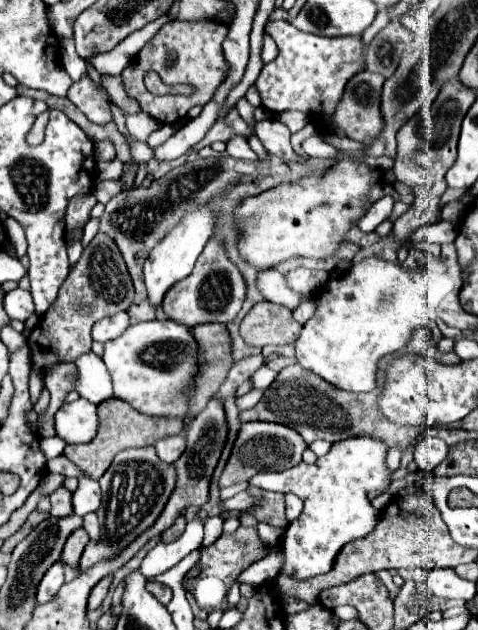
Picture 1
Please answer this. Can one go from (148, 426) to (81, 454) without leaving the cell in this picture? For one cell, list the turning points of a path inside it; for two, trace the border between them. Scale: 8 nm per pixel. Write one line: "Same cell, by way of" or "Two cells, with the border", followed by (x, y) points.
Same cell, by way of (114, 442)

